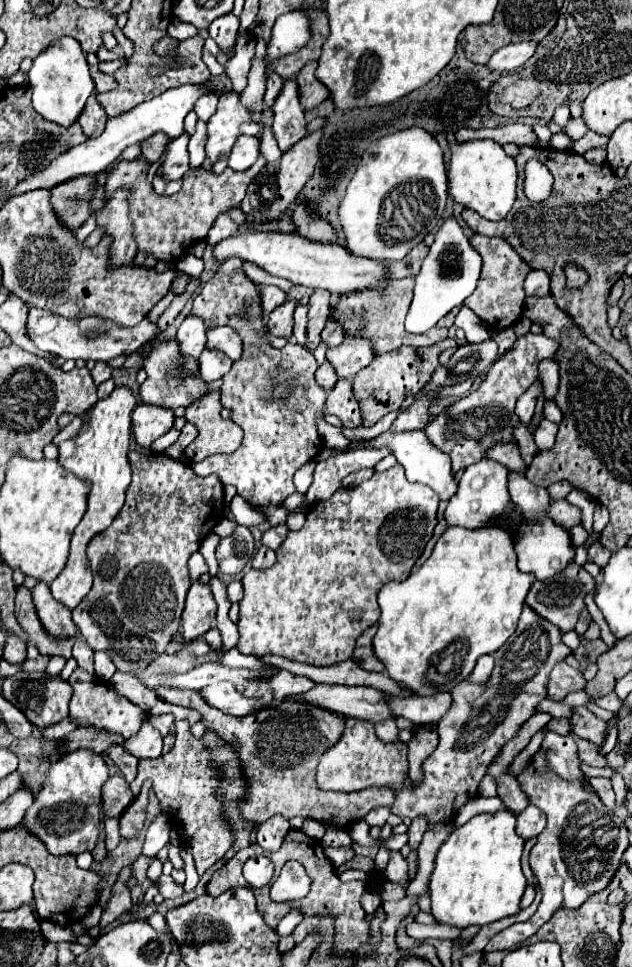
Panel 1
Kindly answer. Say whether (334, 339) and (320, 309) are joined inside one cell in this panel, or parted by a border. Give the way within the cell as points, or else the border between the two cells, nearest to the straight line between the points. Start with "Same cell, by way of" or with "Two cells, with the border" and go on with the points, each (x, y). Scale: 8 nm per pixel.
Two cells, with the border (321, 341), (321, 334), (324, 330), (325, 324), (327, 323), (327, 320), (330, 317), (332, 317)

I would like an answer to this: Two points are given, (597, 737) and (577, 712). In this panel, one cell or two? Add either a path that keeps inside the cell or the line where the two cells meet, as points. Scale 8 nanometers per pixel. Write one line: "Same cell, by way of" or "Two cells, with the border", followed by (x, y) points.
Same cell, by way of (585, 714)

